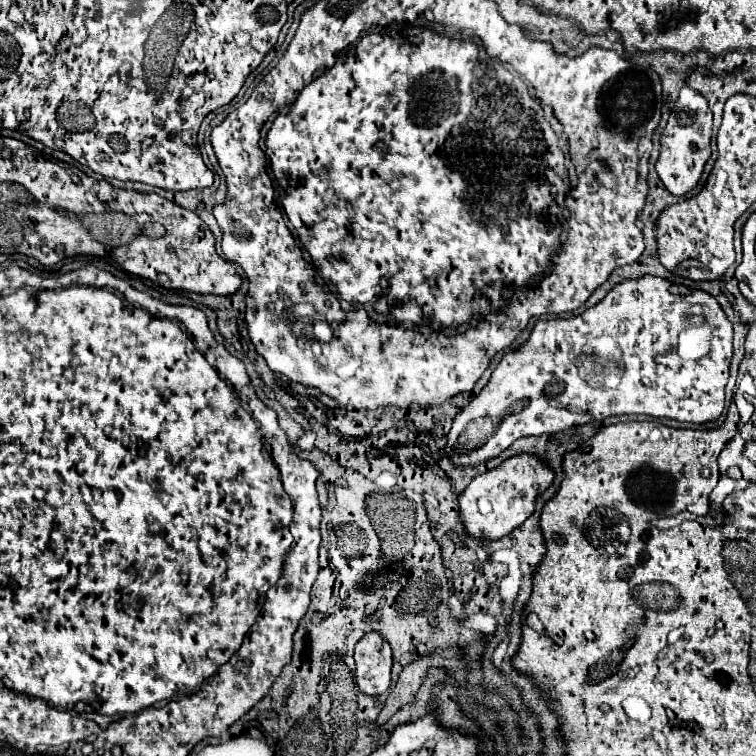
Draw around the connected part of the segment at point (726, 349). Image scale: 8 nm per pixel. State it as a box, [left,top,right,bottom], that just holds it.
[445,275,733,467]

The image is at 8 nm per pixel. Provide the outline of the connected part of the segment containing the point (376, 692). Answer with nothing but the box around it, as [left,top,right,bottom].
[355,633,391,697]

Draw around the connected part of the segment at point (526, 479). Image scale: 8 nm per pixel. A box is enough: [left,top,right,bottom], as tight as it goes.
[459,453,553,543]

